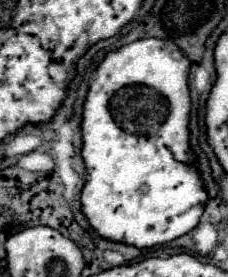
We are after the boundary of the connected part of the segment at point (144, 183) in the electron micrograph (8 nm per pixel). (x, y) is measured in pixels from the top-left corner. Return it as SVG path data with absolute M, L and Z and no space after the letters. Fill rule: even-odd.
M144 38L136 40L130 44L120 46L118 50L112 50L106 54L106 58L98 64L94 78L90 82L86 100L84 100L84 110L82 110L82 160L86 166L88 180L82 186L82 212L88 220L88 224L106 240L110 242L122 242L128 246L136 248L152 248L156 244L166 244L172 242L184 234L188 234L200 220L204 204L206 204L206 192L202 178L196 168L188 166L188 158L192 158L190 148L188 148L188 114L190 114L190 94L188 94L188 68L190 60L180 52L180 48L172 40L160 40L160 38Z

